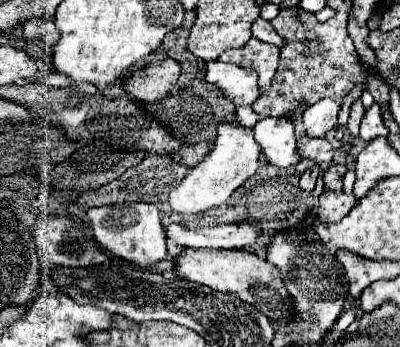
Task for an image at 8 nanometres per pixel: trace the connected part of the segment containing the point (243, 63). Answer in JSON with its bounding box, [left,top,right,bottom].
[219,37,279,93]

